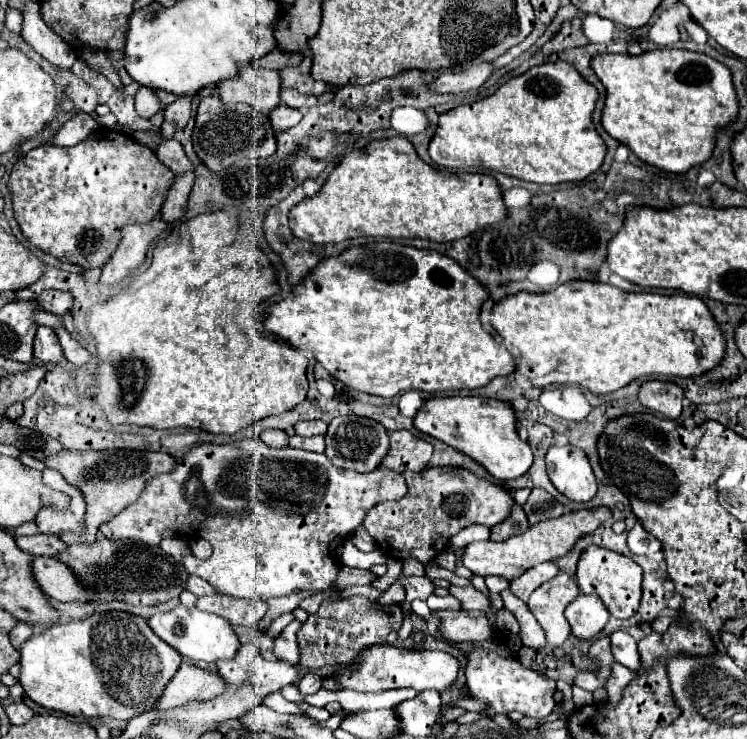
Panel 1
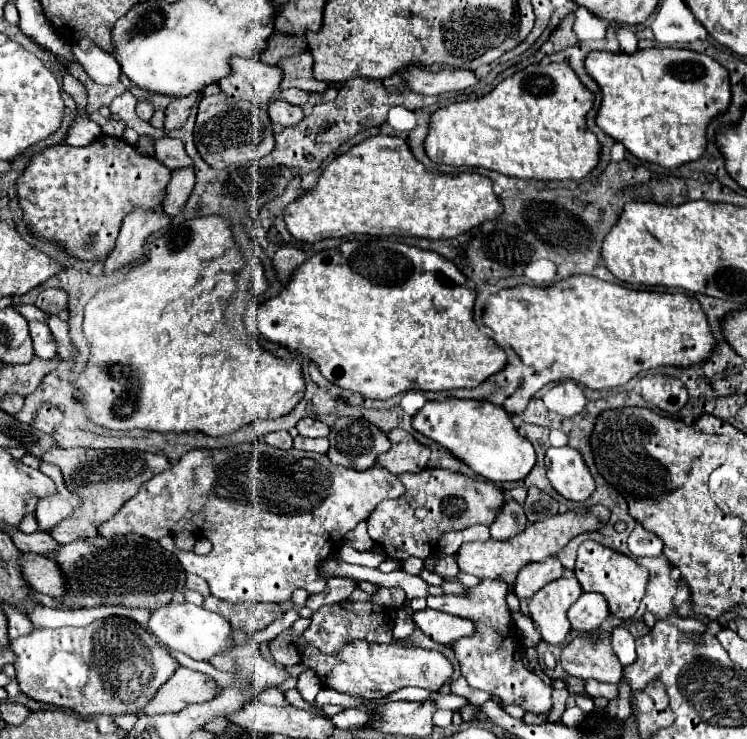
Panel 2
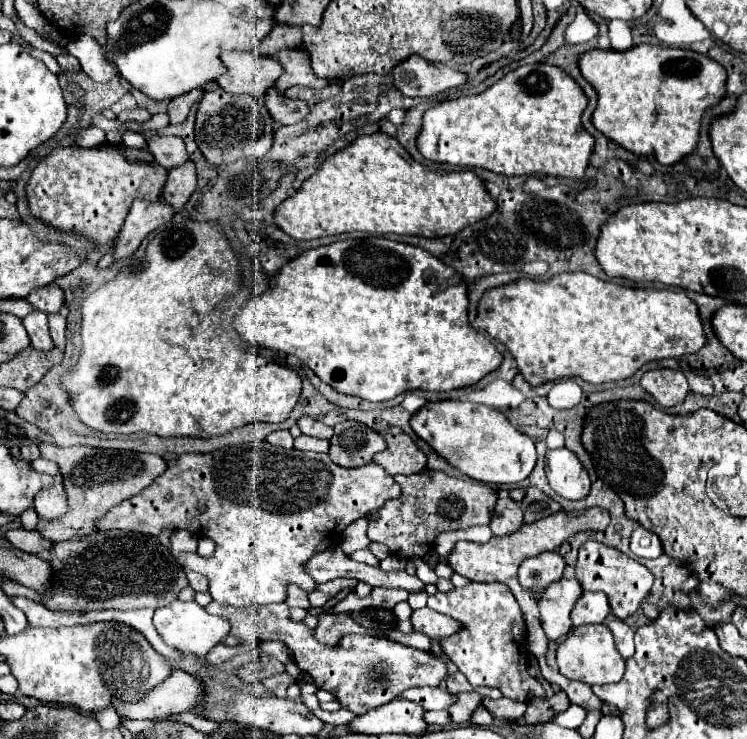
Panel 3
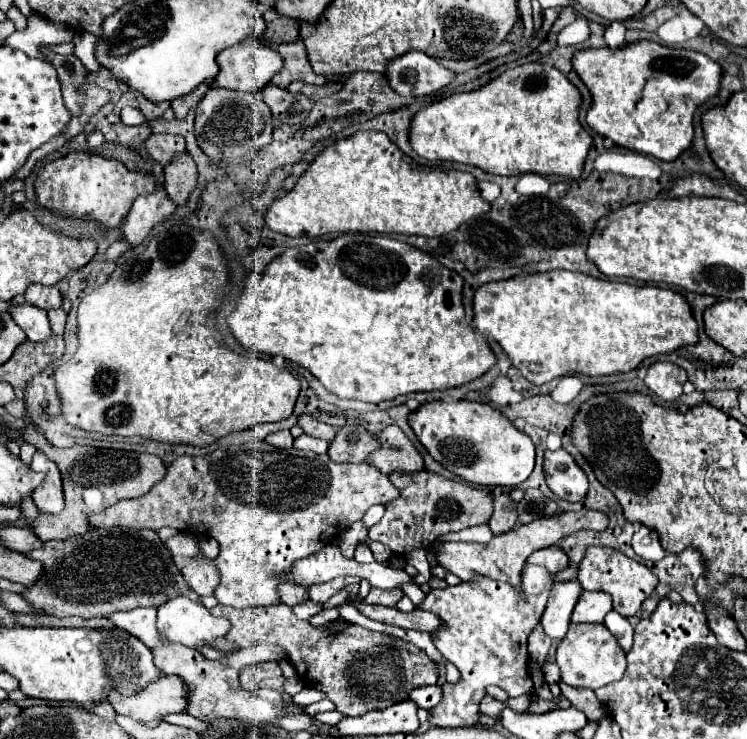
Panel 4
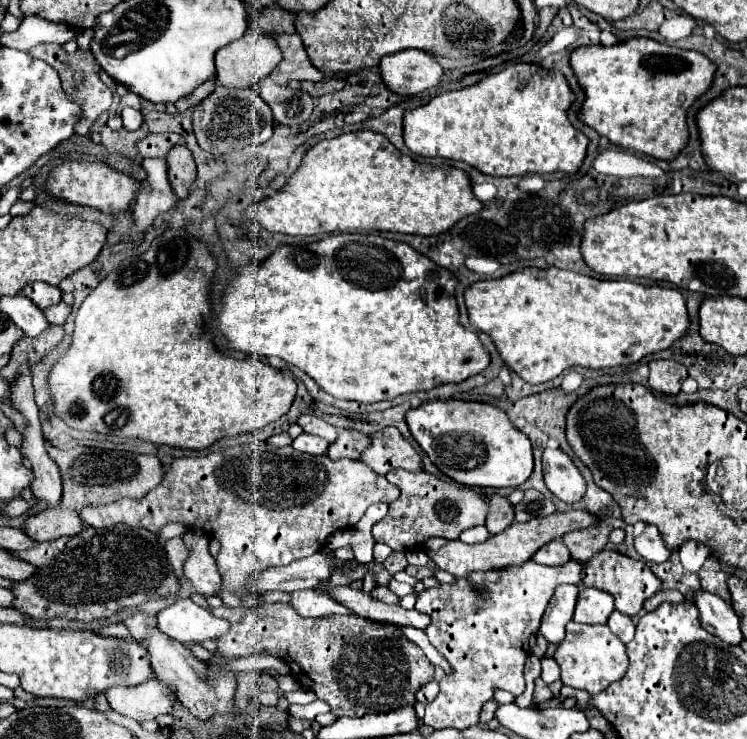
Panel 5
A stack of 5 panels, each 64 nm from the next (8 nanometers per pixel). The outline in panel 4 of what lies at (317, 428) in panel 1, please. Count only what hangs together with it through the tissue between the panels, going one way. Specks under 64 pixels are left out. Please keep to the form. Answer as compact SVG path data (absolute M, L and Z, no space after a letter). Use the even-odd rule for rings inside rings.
M306 414L300 416L298 426L304 430L304 434L314 436L314 438L324 438L324 440L328 440L328 442L332 442L334 436L336 436L336 432L334 432L332 426L328 426L328 424L324 424L324 422L316 420L314 416L306 416Z

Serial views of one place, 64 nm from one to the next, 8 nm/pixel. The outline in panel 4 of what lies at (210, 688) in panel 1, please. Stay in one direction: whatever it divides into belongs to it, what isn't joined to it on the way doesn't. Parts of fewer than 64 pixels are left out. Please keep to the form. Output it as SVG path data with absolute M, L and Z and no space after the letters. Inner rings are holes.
M162 676L136 696L126 698L112 690L108 700L118 714L138 722L150 722L160 720L170 712L184 712L188 704L188 686L178 676Z

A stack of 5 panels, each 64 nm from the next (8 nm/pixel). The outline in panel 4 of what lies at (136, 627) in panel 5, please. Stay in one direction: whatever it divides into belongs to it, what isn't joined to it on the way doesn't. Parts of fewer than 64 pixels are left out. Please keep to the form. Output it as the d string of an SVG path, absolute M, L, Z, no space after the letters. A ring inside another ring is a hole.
M136 608L130 612L114 612L106 616L114 626L128 630L132 636L138 636L148 648L160 644L160 634L156 630L156 608Z

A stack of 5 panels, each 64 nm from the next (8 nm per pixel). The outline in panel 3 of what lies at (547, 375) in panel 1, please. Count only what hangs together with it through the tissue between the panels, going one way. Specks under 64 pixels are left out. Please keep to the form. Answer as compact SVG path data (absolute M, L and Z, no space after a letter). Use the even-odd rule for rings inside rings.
M586 272L558 274L552 280L518 280L490 288L478 304L478 330L506 344L518 362L520 374L530 386L562 378L582 378L590 384L618 382L636 374L644 364L664 358L694 354L706 346L706 334L694 300L674 290L642 290L604 282Z

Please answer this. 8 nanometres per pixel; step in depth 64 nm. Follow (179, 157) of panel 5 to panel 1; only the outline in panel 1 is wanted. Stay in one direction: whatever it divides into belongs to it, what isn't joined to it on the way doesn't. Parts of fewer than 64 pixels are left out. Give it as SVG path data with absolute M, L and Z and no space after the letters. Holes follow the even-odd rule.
M192 172L176 176L176 180L166 196L166 202L162 206L160 218L164 218L168 224L172 224L174 220L180 220L186 214L186 202L188 202L188 194L192 190L192 184L194 184Z

